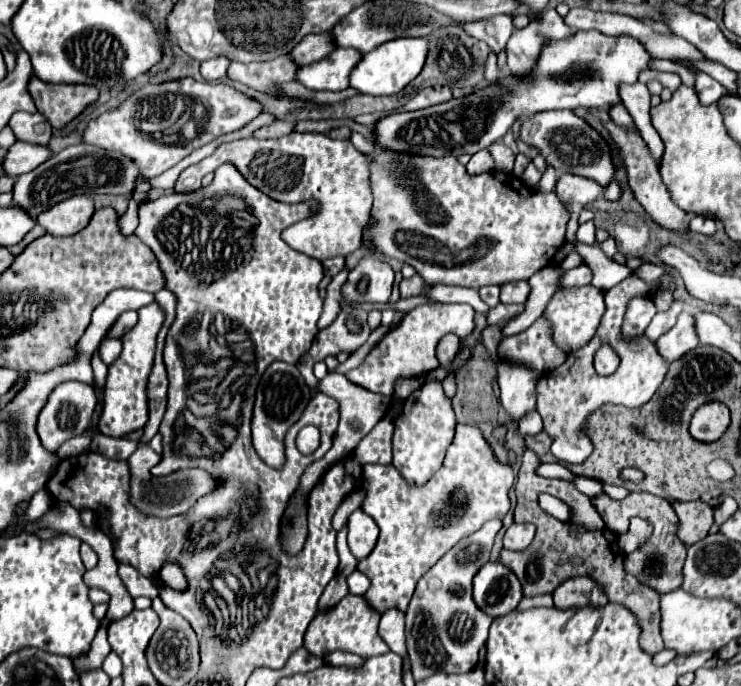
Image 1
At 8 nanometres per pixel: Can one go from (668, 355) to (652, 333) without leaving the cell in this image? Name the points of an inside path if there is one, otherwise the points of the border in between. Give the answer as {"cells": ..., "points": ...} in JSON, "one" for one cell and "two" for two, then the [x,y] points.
{"cells":"two","points":[[655,342],[656,339],[660,337],[660,335],[664,335],[666,331],[669,331],[676,324],[678,315],[685,308]]}

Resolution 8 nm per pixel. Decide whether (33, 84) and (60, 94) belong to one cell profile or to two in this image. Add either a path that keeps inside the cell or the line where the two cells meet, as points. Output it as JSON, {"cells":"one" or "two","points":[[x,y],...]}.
{"cells":"one","points":[[47,90]]}

